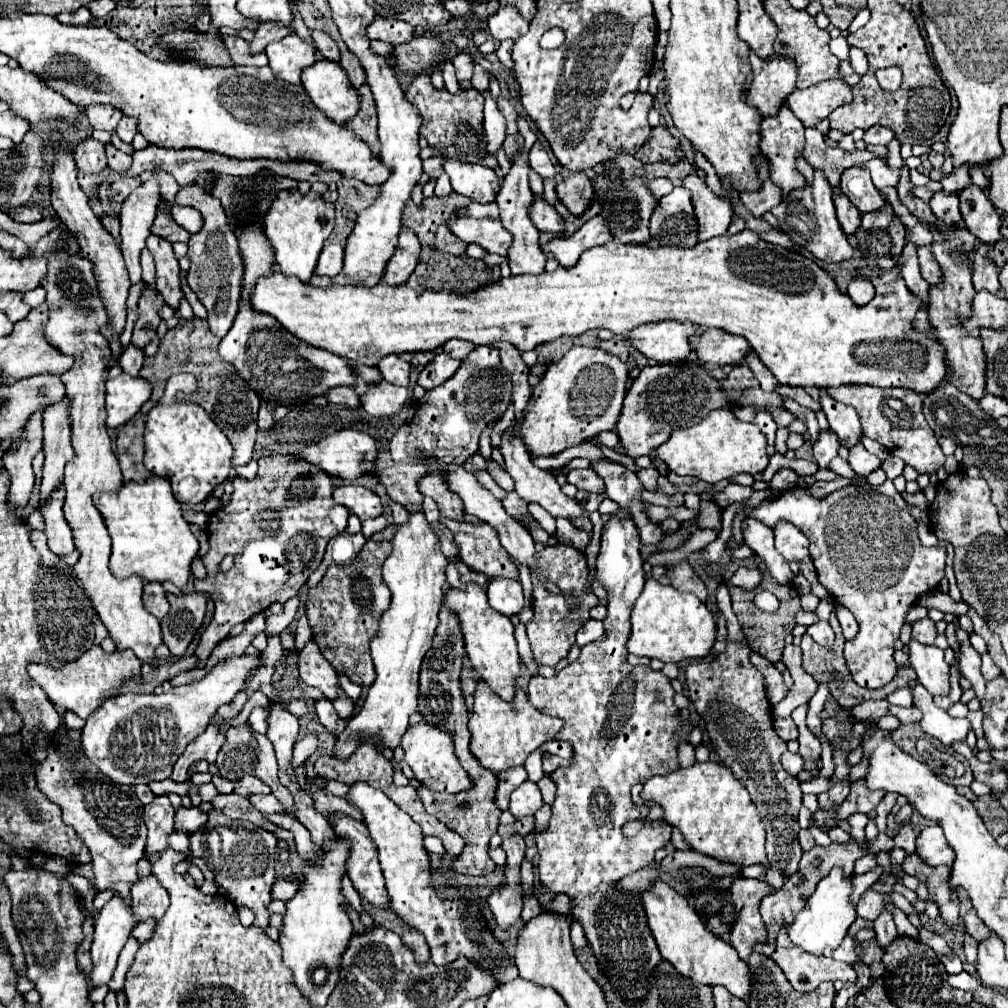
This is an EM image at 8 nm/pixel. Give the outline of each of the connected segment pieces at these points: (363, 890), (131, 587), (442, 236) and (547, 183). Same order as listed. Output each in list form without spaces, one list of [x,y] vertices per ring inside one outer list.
[[[329,814],[327,818],[333,822],[333,830],[339,836],[351,840],[351,852],[349,852],[349,860],[347,860],[347,874],[349,874],[349,878],[353,882],[353,888],[371,906],[375,906],[375,908],[389,908],[389,896],[385,892],[385,882],[383,882],[381,868],[379,868],[379,860],[377,860],[377,846],[375,846],[375,842],[369,836],[367,826],[363,822],[353,820],[347,814]]]
[[[59,226],[59,230],[53,230],[53,234],[45,236],[41,242],[37,242],[35,248],[37,248],[37,252],[47,252],[49,254],[49,274],[47,274],[47,280],[41,284],[47,290],[47,304],[51,308],[49,322],[47,322],[47,328],[45,328],[45,338],[53,346],[57,346],[63,354],[75,356],[73,368],[67,370],[65,374],[61,374],[61,382],[65,384],[67,396],[73,398],[69,416],[71,416],[71,432],[73,432],[71,434],[71,442],[73,442],[75,458],[67,462],[67,466],[65,466],[65,480],[63,480],[63,486],[65,486],[65,492],[67,492],[65,504],[63,504],[63,512],[65,512],[65,520],[69,522],[69,526],[73,530],[75,548],[81,554],[79,562],[73,566],[73,572],[77,574],[77,578],[81,580],[85,592],[89,594],[89,598],[93,602],[93,608],[97,610],[103,626],[109,630],[109,636],[117,642],[117,650],[131,648],[141,662],[151,662],[151,660],[155,660],[155,648],[163,642],[161,640],[159,620],[153,618],[143,608],[143,602],[141,602],[143,580],[139,576],[129,576],[129,578],[119,580],[119,578],[115,578],[111,574],[111,570],[109,570],[111,538],[107,534],[107,528],[103,524],[103,518],[101,518],[99,510],[91,502],[91,496],[95,492],[99,492],[99,490],[119,490],[119,486],[123,484],[121,468],[119,468],[117,456],[111,450],[111,440],[109,440],[109,434],[107,434],[107,428],[105,428],[105,378],[107,378],[107,370],[105,368],[107,368],[107,362],[109,362],[109,344],[105,342],[105,338],[99,332],[99,328],[107,322],[107,314],[105,314],[103,302],[101,302],[101,298],[97,294],[97,282],[93,278],[93,264],[89,260],[85,260],[83,256],[81,258],[69,258],[69,254],[65,254],[63,250],[49,252],[59,242],[61,230],[63,230],[63,226]]]
[[[445,224],[439,226],[439,230],[437,230],[435,248],[441,250],[441,252],[449,252],[449,254],[453,254],[453,256],[465,256],[465,254],[467,254],[467,252],[465,252],[465,250],[467,250],[467,244],[465,244],[461,238],[457,238]]]
[[[543,180],[543,186],[545,186],[545,192],[543,192],[543,198],[563,216],[563,218],[567,218],[569,216],[569,210],[561,204],[561,200],[557,198],[557,192],[555,192],[555,182],[553,180]]]

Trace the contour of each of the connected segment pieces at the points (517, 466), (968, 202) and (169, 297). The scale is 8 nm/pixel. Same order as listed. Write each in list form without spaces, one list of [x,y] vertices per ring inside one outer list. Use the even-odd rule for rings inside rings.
[[[509,428],[509,430],[503,432],[501,454],[503,454],[503,458],[505,458],[509,476],[515,480],[515,492],[517,492],[525,502],[537,502],[537,504],[543,506],[553,518],[557,518],[557,516],[563,516],[563,518],[567,518],[567,520],[573,520],[573,518],[587,518],[585,508],[583,508],[577,500],[571,500],[571,498],[567,498],[567,496],[561,492],[559,484],[555,482],[555,476],[549,474],[549,472],[545,472],[545,470],[541,470],[541,468],[537,468],[537,466],[531,462],[531,456],[527,454],[527,450],[525,450],[521,438],[513,436],[513,428]]]
[[[969,186],[959,194],[961,200],[961,214],[965,228],[987,246],[995,246],[1001,240],[1001,216],[997,214],[995,206],[987,198],[983,190],[977,186]]]
[[[151,234],[147,238],[147,248],[151,250],[157,264],[157,290],[161,292],[165,304],[177,310],[183,300],[183,290],[179,286],[179,264],[171,242],[163,242],[163,238]]]

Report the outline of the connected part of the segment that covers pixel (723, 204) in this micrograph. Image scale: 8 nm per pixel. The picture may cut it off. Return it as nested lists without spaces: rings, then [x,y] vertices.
[[[695,174],[687,176],[683,180],[683,186],[689,188],[691,198],[693,198],[693,208],[695,216],[699,222],[699,240],[709,240],[715,236],[727,234],[727,228],[731,224],[731,202],[721,200],[717,194],[713,194],[707,184],[697,178]]]

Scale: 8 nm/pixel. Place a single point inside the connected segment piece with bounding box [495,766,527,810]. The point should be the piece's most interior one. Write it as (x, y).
(507, 782)

